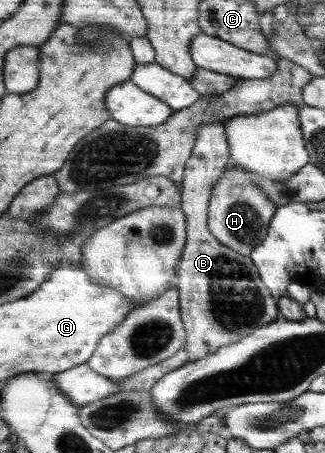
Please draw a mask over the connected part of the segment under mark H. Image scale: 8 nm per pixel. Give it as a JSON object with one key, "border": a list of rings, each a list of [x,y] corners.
{"border":[[[231,163],[227,171],[215,184],[209,205],[209,230],[219,243],[234,248],[241,255],[251,256],[255,249],[269,233],[270,221],[278,209],[259,185],[251,181],[250,175],[240,165]]]}

